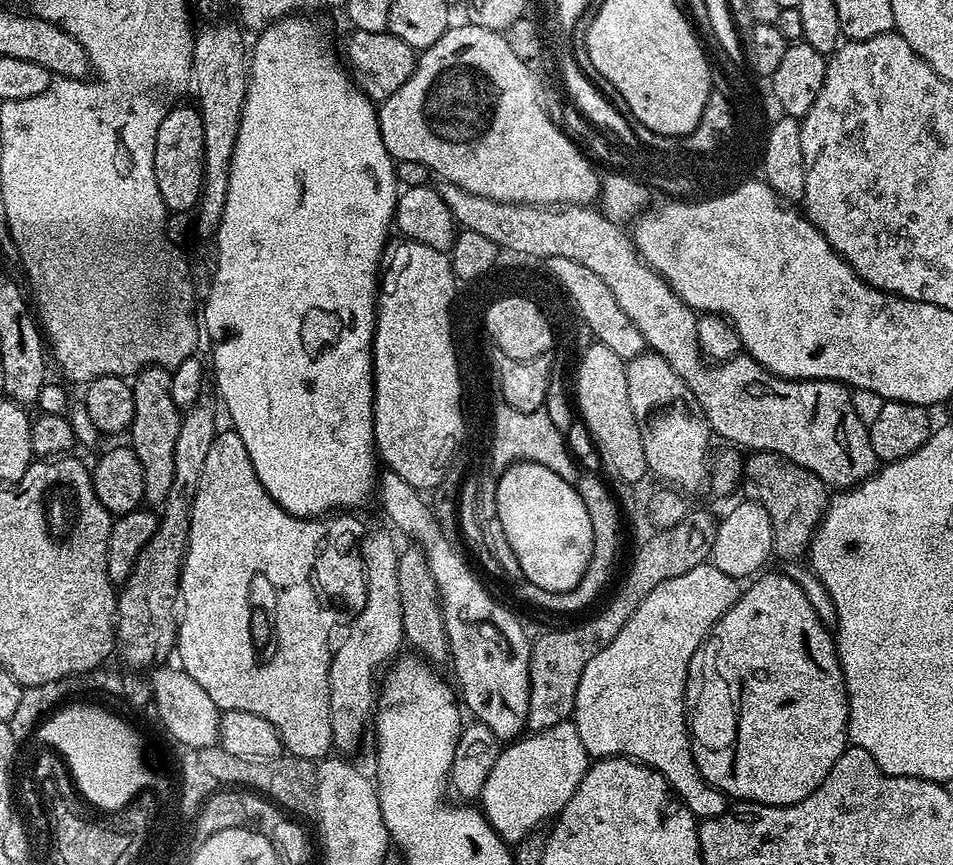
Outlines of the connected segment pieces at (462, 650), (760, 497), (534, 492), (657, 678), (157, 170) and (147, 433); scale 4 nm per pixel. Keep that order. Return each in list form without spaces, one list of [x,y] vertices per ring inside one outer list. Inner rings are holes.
[[[384,470],[378,476],[378,496],[384,512],[396,523],[397,533],[405,532],[409,541],[415,542],[422,549],[426,562],[430,566],[430,574],[434,574],[434,582],[440,591],[440,609],[444,615],[444,629],[448,639],[448,655],[450,665],[456,670],[456,678],[460,682],[459,691],[463,703],[473,712],[475,719],[492,731],[502,742],[519,740],[528,728],[528,711],[530,710],[530,658],[532,644],[530,636],[524,633],[520,620],[504,604],[499,604],[484,589],[484,584],[472,573],[472,568],[460,557],[459,547],[446,541],[441,527],[435,521],[429,501],[422,497],[421,489],[410,486],[406,478],[398,478],[398,474]]]
[[[753,452],[744,462],[744,479],[742,492],[749,500],[757,500],[770,514],[770,526],[772,527],[772,551],[781,561],[803,561],[806,553],[812,546],[812,535],[816,533],[816,527],[828,508],[830,489],[823,484],[810,470],[790,462],[785,456],[779,456],[773,452]]]
[[[516,463],[496,480],[497,518],[521,566],[522,577],[544,591],[568,591],[579,584],[591,560],[590,516],[579,491],[546,466]]]
[[[701,562],[698,566],[694,566],[694,570],[686,570],[686,574],[678,574],[678,578],[666,578],[666,582],[654,586],[654,590],[650,590],[650,594],[646,594],[646,598],[642,598],[638,610],[634,610],[634,614],[630,614],[630,622],[626,622],[626,626],[622,626],[622,630],[618,630],[618,638],[614,638],[614,642],[610,642],[610,646],[598,650],[598,654],[594,654],[594,658],[590,658],[590,662],[586,662],[586,670],[582,670],[582,678],[578,682],[578,690],[574,698],[574,710],[570,717],[578,730],[578,738],[582,738],[582,746],[586,746],[589,757],[626,756],[629,760],[639,760],[647,768],[662,773],[673,792],[680,797],[681,802],[692,811],[693,816],[700,820],[721,816],[730,807],[730,800],[713,784],[706,782],[706,778],[698,770],[696,759],[692,753],[692,737],[688,731],[688,717],[684,702],[688,667],[704,639],[712,633],[712,627],[720,621],[722,614],[726,614],[726,610],[730,610],[730,606],[734,606],[734,602],[740,597],[741,591],[741,585],[733,576],[722,574],[722,570],[718,570],[711,562]]]
[[[195,107],[168,109],[166,118],[162,118],[162,126],[158,126],[158,138],[154,142],[154,182],[158,182],[158,194],[162,194],[162,202],[169,213],[191,213],[200,203],[202,186],[204,185],[204,155],[206,141],[202,135],[202,118]]]
[[[155,366],[144,368],[137,372],[131,381],[134,390],[134,422],[130,429],[130,446],[138,454],[144,471],[144,499],[149,505],[163,505],[166,494],[170,494],[170,482],[174,482],[174,442],[178,442],[178,426],[182,415],[181,409],[177,408],[174,398],[170,398],[170,382],[172,373],[167,368]]]

